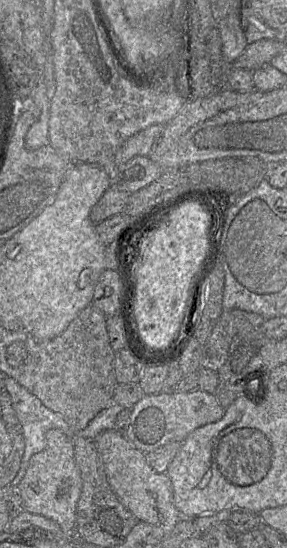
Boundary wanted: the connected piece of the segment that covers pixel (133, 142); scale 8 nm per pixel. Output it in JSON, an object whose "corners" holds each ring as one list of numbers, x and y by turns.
{"corners":[[155,124,128,138,114,155,115,168,135,156,149,156,165,124]]}

